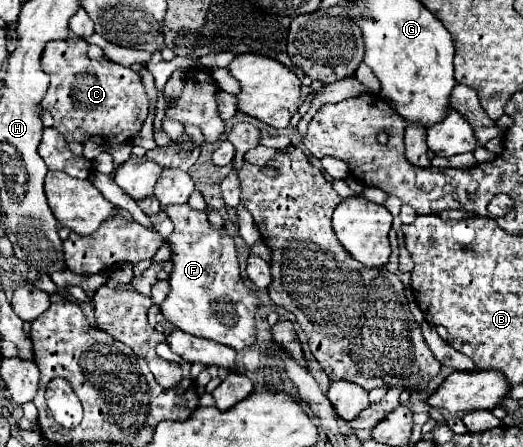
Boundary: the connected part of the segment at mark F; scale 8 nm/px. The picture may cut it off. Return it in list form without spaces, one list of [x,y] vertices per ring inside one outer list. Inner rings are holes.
[[[189,204],[167,206],[163,212],[175,226],[167,238],[173,270],[167,280],[169,294],[161,304],[163,318],[187,334],[231,346],[233,350],[249,348],[257,340],[255,314],[261,300],[241,280],[231,234],[225,228],[213,228],[207,212],[193,210]]]

